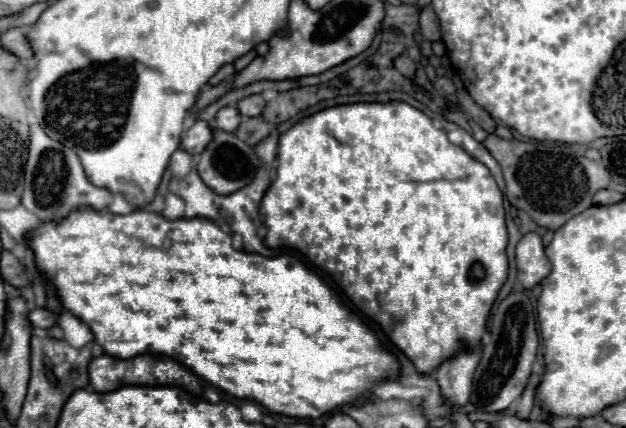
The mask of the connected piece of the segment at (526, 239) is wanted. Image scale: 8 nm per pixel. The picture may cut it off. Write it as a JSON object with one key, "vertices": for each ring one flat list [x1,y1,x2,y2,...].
{"vertices":[[527,233,521,237,521,241,517,243,515,259,517,259,517,281,525,289,531,289,537,283,541,283,551,271,551,263,545,257,545,249,537,233]]}

